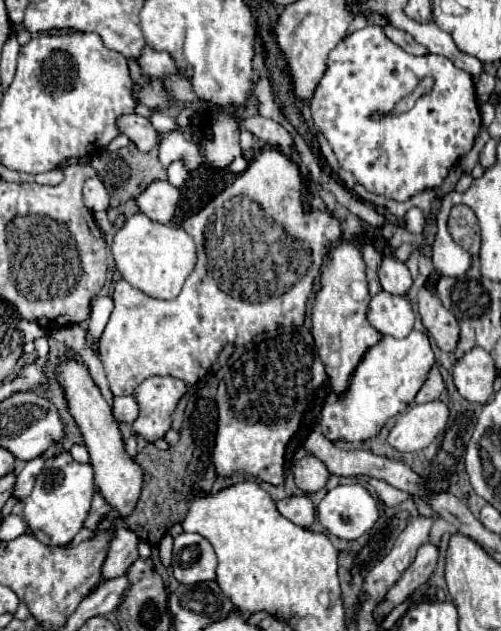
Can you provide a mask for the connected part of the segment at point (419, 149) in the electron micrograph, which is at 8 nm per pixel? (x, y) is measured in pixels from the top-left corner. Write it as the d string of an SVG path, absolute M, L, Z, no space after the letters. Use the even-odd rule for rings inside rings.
M368 25L346 35L328 57L328 71L322 77L316 93L310 101L312 117L316 129L328 139L334 155L342 169L350 171L356 183L364 185L370 193L384 195L394 201L408 201L410 197L440 187L448 171L472 149L474 139L480 131L482 117L476 101L476 91L472 85L470 73L454 67L454 63L442 55L426 53L426 55L410 55L392 43L380 25ZM432 77L434 87L430 93L422 95L414 107L402 115L390 115L394 105L410 95L414 87L424 79ZM372 113L386 113L384 119L372 119Z

